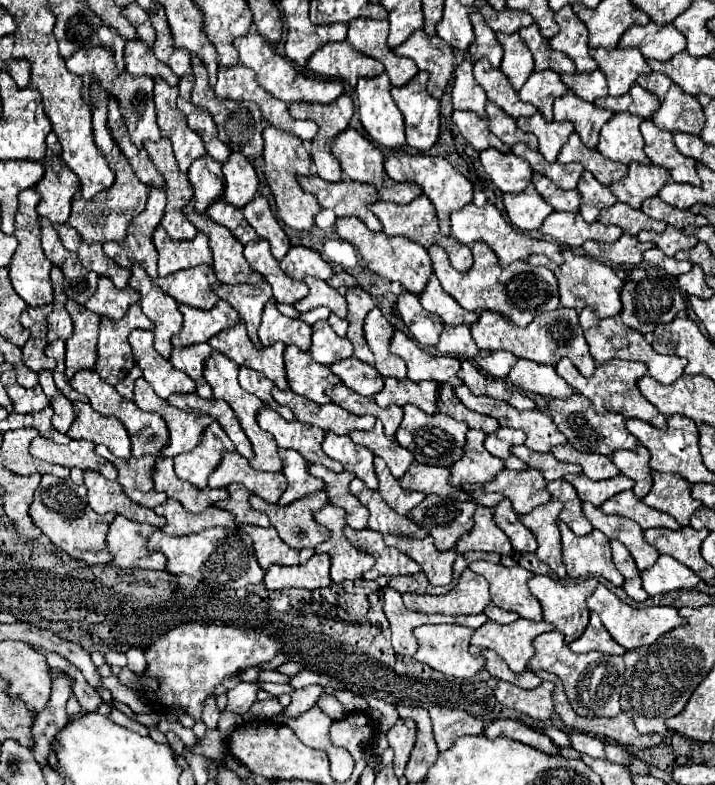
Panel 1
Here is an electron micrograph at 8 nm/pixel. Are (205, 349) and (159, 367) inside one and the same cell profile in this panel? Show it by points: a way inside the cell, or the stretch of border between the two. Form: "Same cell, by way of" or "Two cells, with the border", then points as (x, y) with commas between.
Two cells, with the border (169, 359), (169, 362), (177, 370), (182, 370), (195, 382), (196, 392)

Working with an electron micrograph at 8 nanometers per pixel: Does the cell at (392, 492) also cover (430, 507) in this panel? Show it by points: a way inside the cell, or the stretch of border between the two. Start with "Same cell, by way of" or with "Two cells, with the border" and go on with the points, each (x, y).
Two cells, with the border (407, 515), (409, 513), (409, 510), (412, 510), (413, 508), (415, 508), (415, 506), (418, 506), (426, 498), (426, 495)

